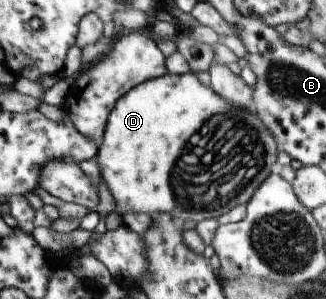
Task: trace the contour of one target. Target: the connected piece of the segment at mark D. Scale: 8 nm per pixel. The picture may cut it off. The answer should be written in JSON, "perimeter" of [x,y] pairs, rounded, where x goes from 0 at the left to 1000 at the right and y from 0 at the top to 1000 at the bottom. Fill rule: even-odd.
{"perimeter":[[[518,247],[454,268],[380,314],[334,385],[316,475],[301,485],[298,538],[316,599],[377,719],[393,709],[482,719],[518,712],[555,742],[669,729],[721,686],[758,686],[785,635],[856,559],[853,488],[831,438],[770,365],[696,344],[598,247]],[[696,418],[721,452],[696,472]]]}

